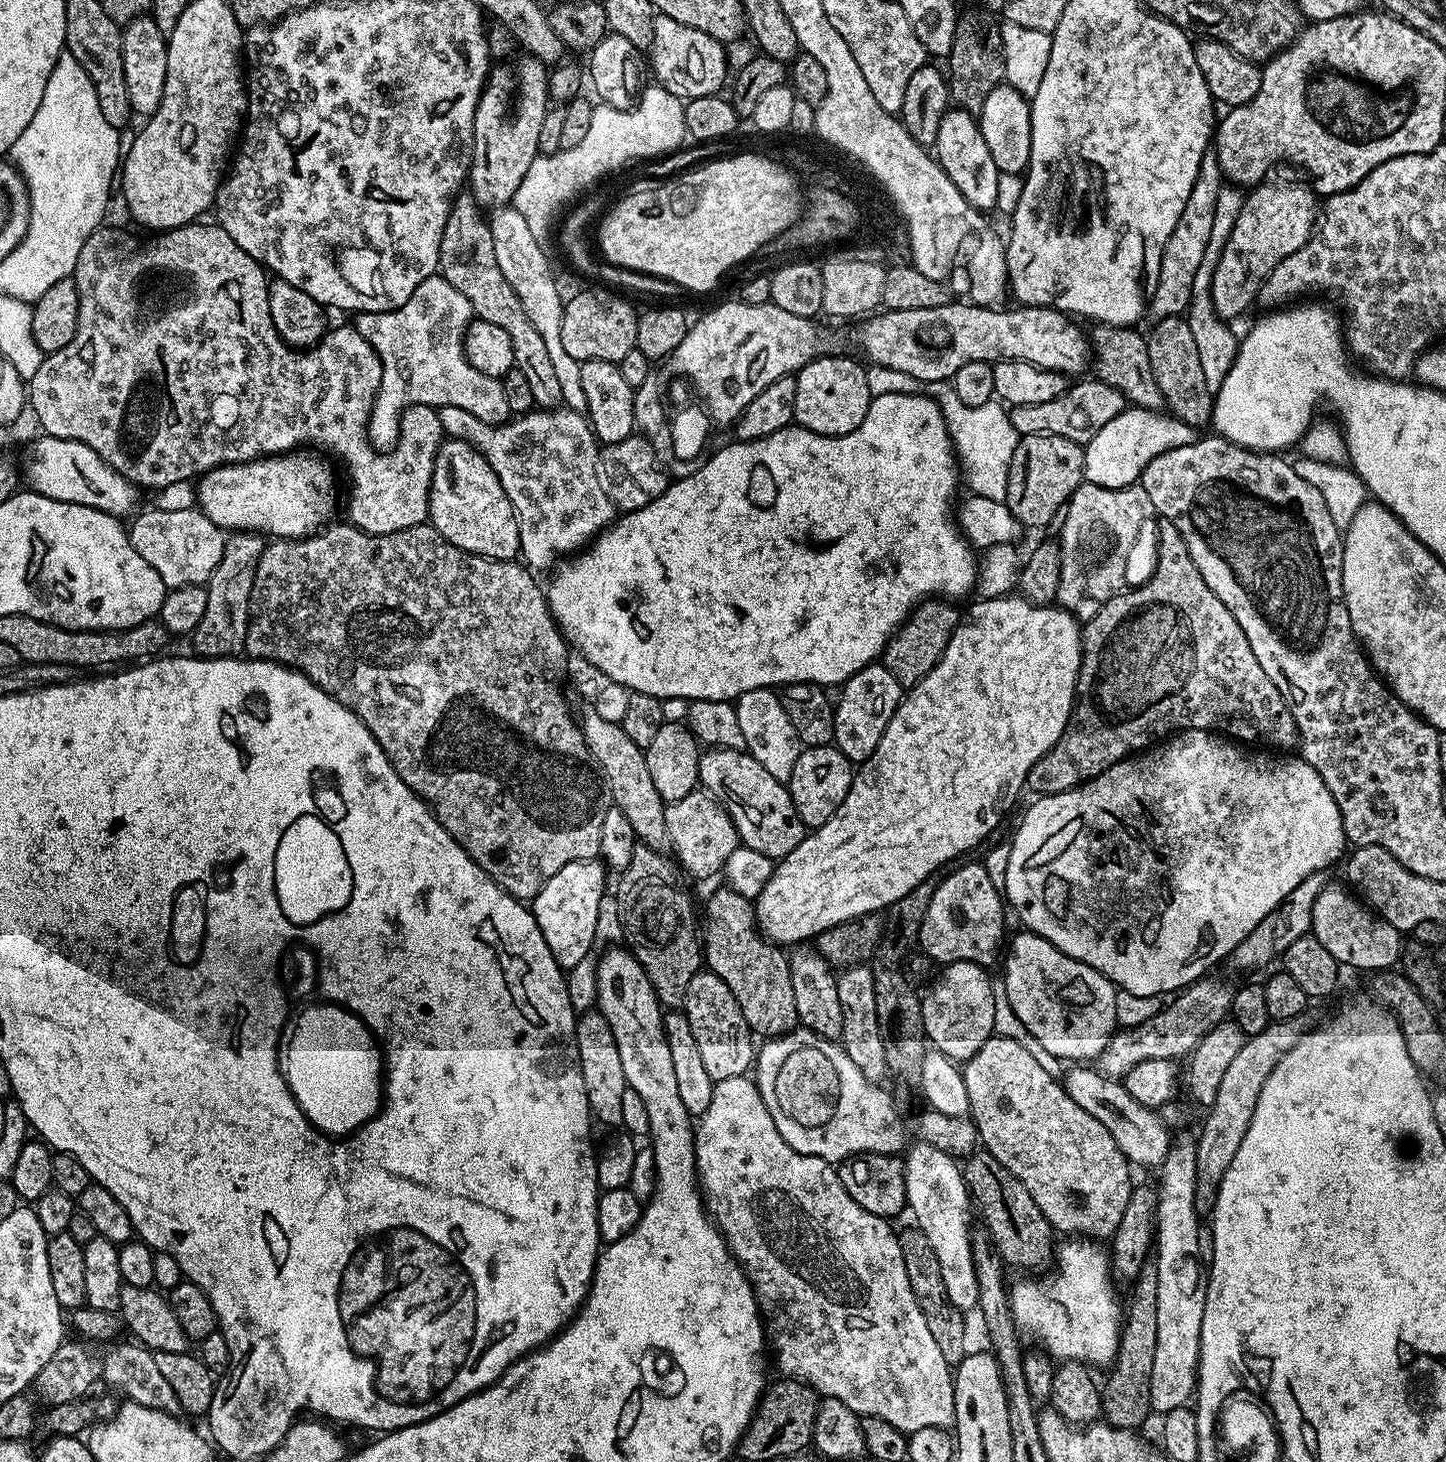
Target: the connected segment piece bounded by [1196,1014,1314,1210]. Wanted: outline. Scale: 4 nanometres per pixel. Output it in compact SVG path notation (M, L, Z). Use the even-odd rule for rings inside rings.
M1311 1015L1295 1016L1289 1020L1269 1022L1262 1034L1247 1037L1238 1050L1238 1054L1230 1061L1222 1083L1218 1085L1218 1098L1203 1113L1204 1125L1196 1136L1196 1207L1200 1210L1211 1209L1216 1202L1216 1191L1220 1189L1222 1178L1234 1162L1234 1154L1238 1154L1238 1146L1242 1146L1242 1138L1246 1138L1246 1130L1250 1130L1250 1118L1254 1118L1254 1106L1258 1106L1258 1094L1262 1094L1262 1086L1266 1086L1266 1078L1270 1078L1270 1070L1278 1066L1282 1054L1290 1050L1312 1031L1314 1021Z

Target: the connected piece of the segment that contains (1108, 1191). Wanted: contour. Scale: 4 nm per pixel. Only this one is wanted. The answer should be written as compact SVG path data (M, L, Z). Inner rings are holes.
M991 1035L980 1050L963 1061L962 1071L966 1094L970 1098L970 1116L975 1121L979 1143L986 1146L987 1155L993 1156L1026 1190L1042 1210L1057 1233L1079 1234L1084 1238L1110 1238L1126 1214L1126 1202L1134 1187L1128 1173L1130 1163L1124 1156L1110 1130L1088 1114L1064 1090L1059 1079L1046 1074L1029 1051L1012 1038Z

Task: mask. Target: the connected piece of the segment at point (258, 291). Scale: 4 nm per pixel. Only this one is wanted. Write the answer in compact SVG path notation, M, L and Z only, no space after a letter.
M193 222L181 228L161 231L152 234L149 240L135 240L128 232L119 232L116 228L101 226L90 238L86 238L86 246L78 254L78 262L74 279L78 286L78 330L74 338L70 338L70 346L62 346L62 350L47 353L38 366L38 374L27 385L27 399L30 401L30 412L36 415L43 431L54 438L66 438L74 442L82 442L90 446L106 463L118 470L131 484L144 488L163 490L179 486L183 480L199 478L211 468L220 468L224 464L245 464L248 460L258 460L265 456L275 456L299 449L301 446L321 444L329 448L336 456L341 456L348 463L348 476L356 485L352 488L352 501L348 504L347 523L372 536L394 534L398 530L406 530L410 526L418 526L428 520L428 491L432 485L436 451L445 439L444 427L440 421L440 413L435 408L419 404L410 406L400 415L400 433L398 442L388 452L378 452L368 441L368 419L372 417L372 407L382 382L382 362L378 354L358 334L355 327L336 328L324 333L320 343L307 350L289 348L278 334L274 322L270 318L270 302L268 301L269 273L264 265L259 264L219 223L204 224Z

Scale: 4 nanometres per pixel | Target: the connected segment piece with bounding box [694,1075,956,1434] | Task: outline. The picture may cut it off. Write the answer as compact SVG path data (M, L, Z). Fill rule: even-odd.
M747 1075L738 1078L726 1078L725 1080L717 1080L712 1085L712 1097L710 1098L710 1106L706 1106L706 1110L698 1117L698 1123L694 1128L694 1139L696 1141L696 1175L698 1183L702 1189L706 1211L712 1217L713 1224L720 1229L720 1233L724 1236L724 1241L728 1244L728 1249L740 1263L748 1281L752 1284L752 1289L756 1295L756 1305L760 1308L760 1319L764 1321L764 1331L766 1333L767 1343L770 1345L770 1352L776 1355L776 1364L781 1368L785 1377L793 1380L804 1381L821 1397L829 1396L830 1398L838 1398L838 1402L846 1402L846 1406L850 1406L850 1410L854 1410L857 1416L873 1416L874 1418L882 1418L886 1422L890 1422L890 1426L894 1426L898 1430L902 1430L905 1434L911 1434L918 1430L926 1430L926 1426L938 1426L939 1428L951 1429L956 1423L956 1415L954 1414L954 1379L953 1369L946 1362L946 1358L942 1358L942 1350L938 1350L938 1342L934 1342L934 1337L930 1334L930 1329L926 1326L926 1318L922 1318L922 1310L918 1306L918 1302L914 1298L914 1290L910 1290L910 1278L906 1278L906 1265L902 1262L902 1246L897 1229L892 1229L885 1217L878 1214L870 1214L866 1210L862 1210L862 1206L858 1206L858 1202L854 1202L854 1198L850 1198L850 1194L846 1194L846 1190L840 1181L840 1173L831 1163L824 1161L820 1157L807 1156L799 1153L788 1145L775 1128L774 1120L770 1116L770 1111L766 1108L766 1103L760 1097L759 1090L756 1086L755 1079L749 1078Z

